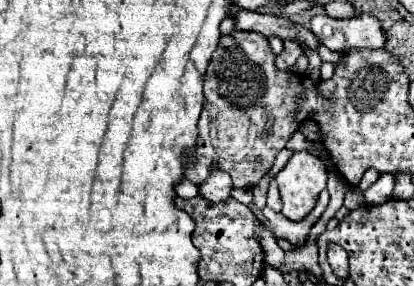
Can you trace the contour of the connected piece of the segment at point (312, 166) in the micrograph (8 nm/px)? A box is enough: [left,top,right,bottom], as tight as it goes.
[276,152,328,220]

